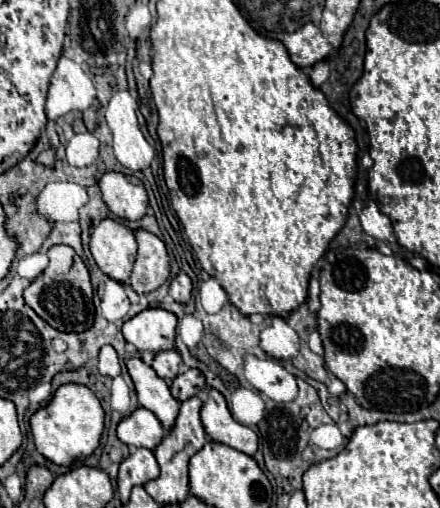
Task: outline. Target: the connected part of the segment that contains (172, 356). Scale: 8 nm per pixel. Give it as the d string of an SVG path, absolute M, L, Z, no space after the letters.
M171 349L169 353L157 353L155 361L153 361L153 369L161 379L175 379L179 375L179 363L181 363L181 355L177 353L177 349Z

